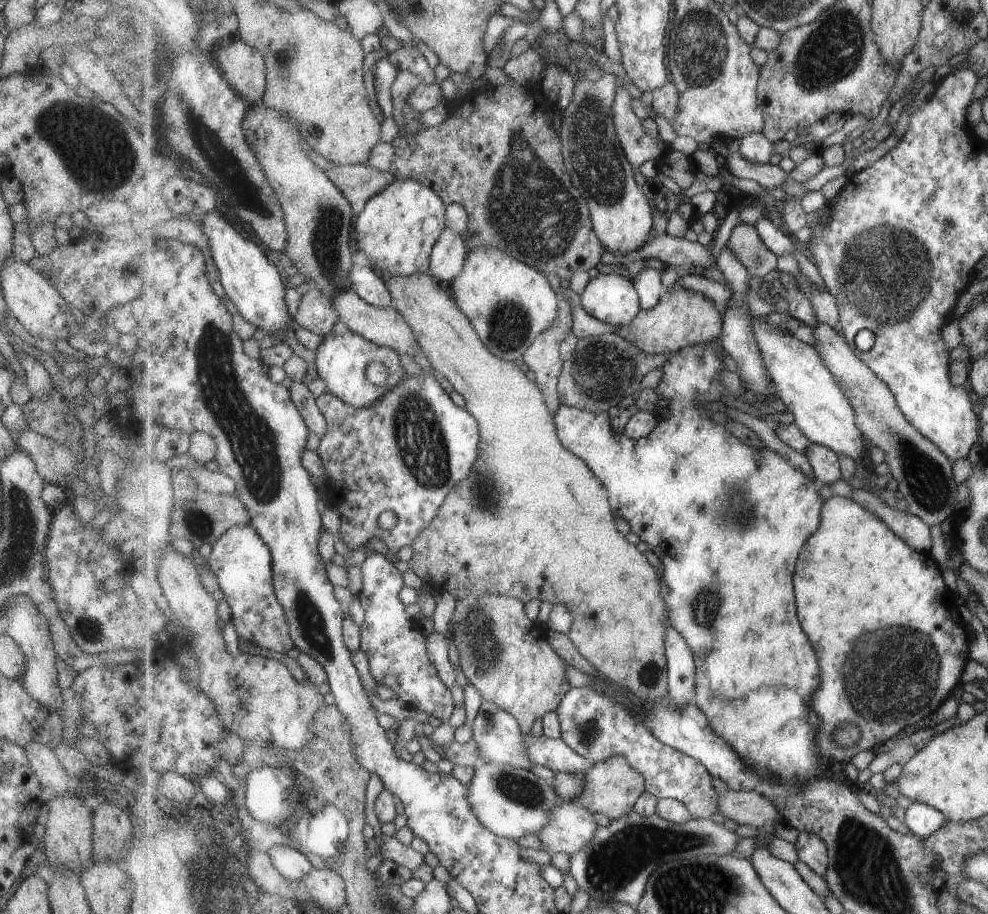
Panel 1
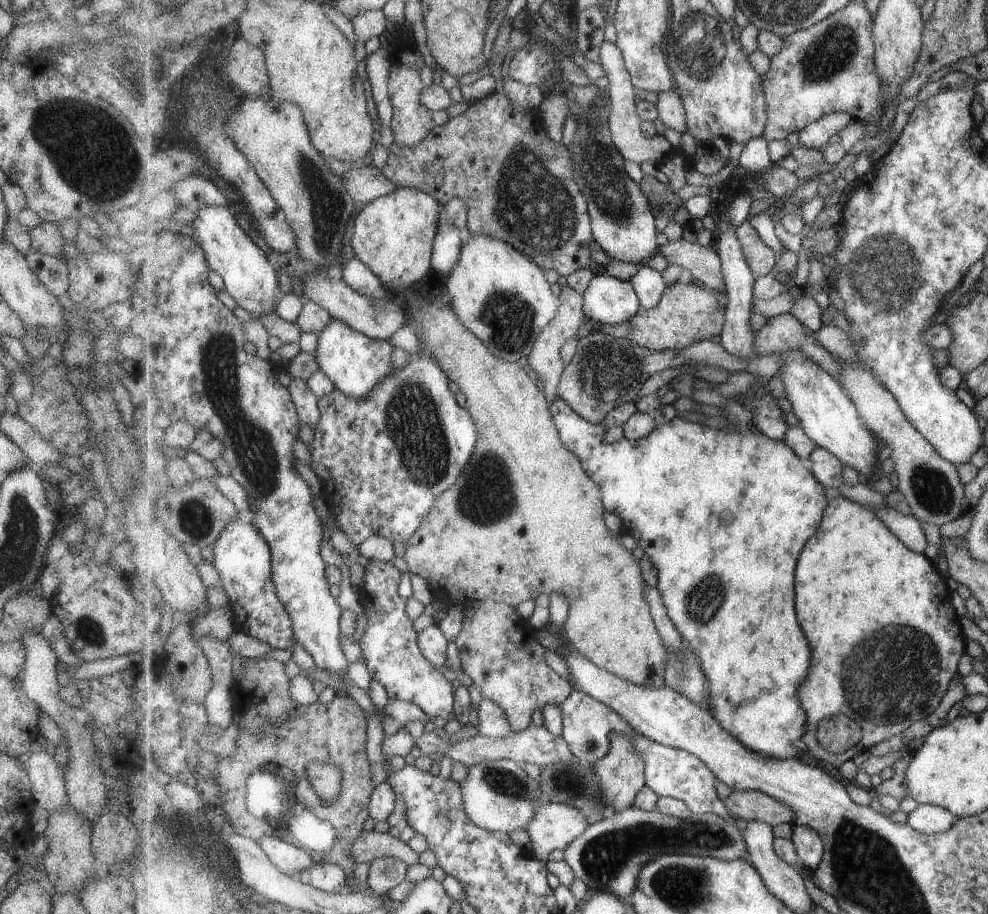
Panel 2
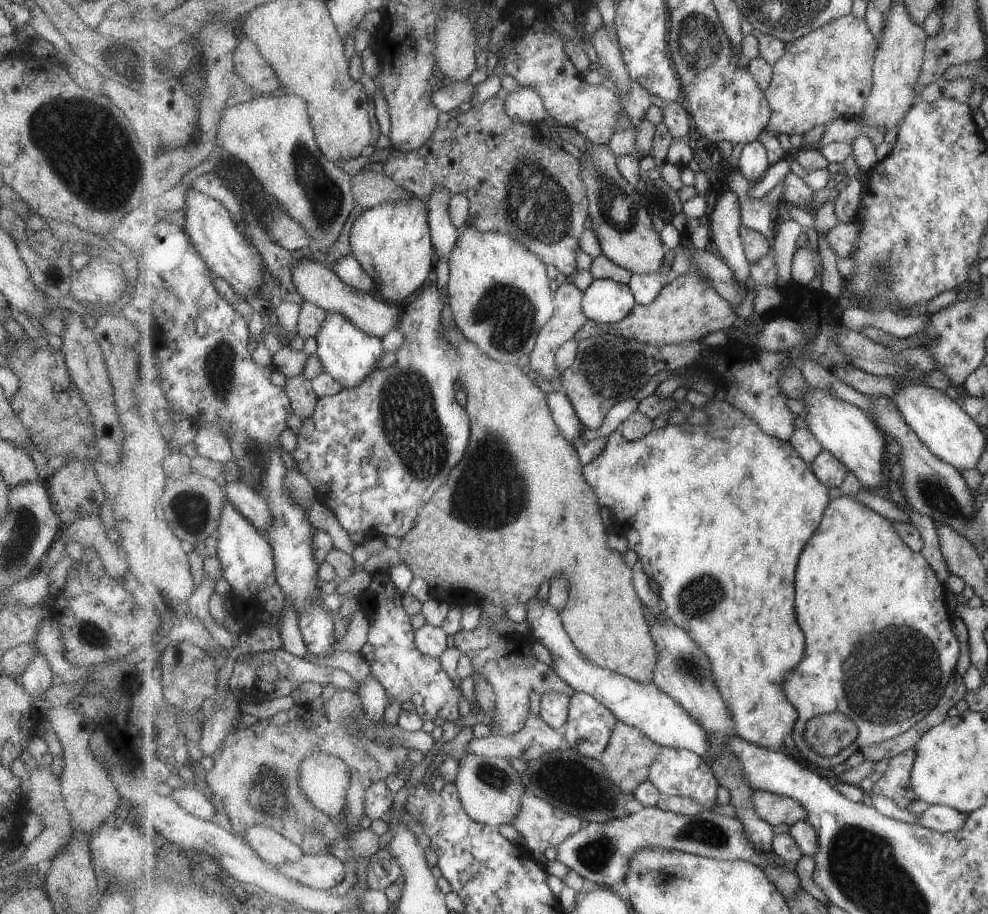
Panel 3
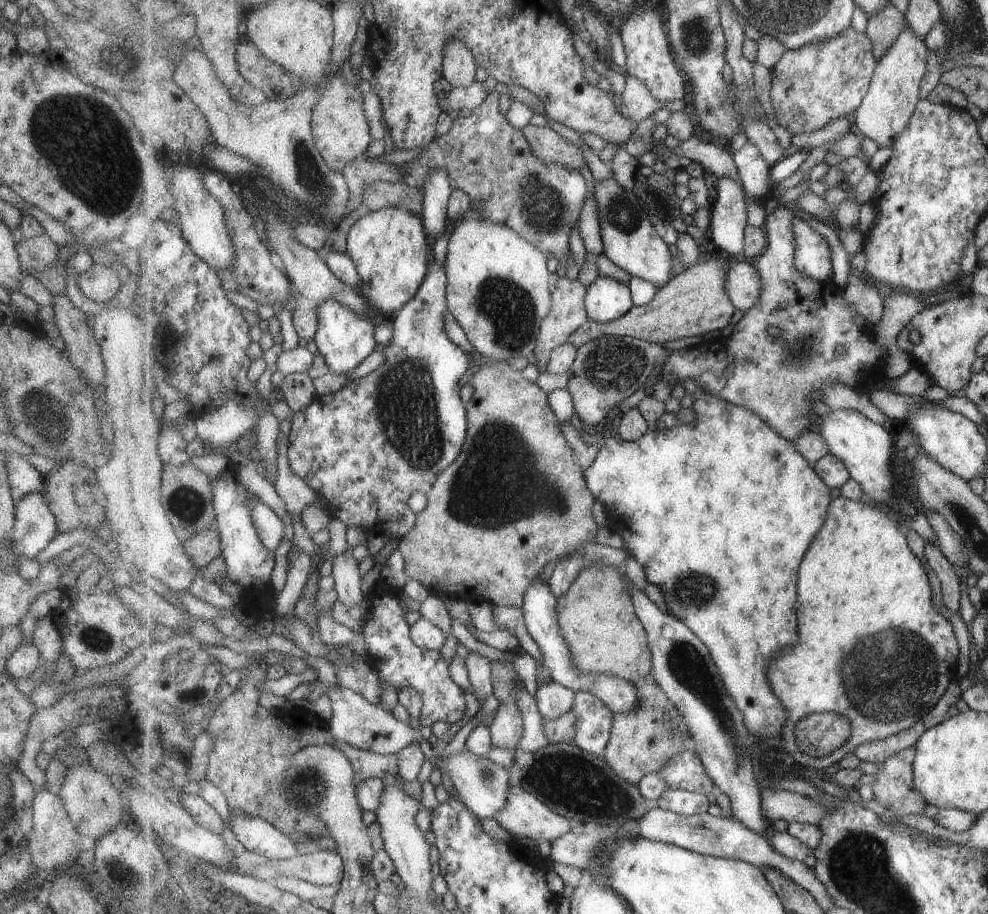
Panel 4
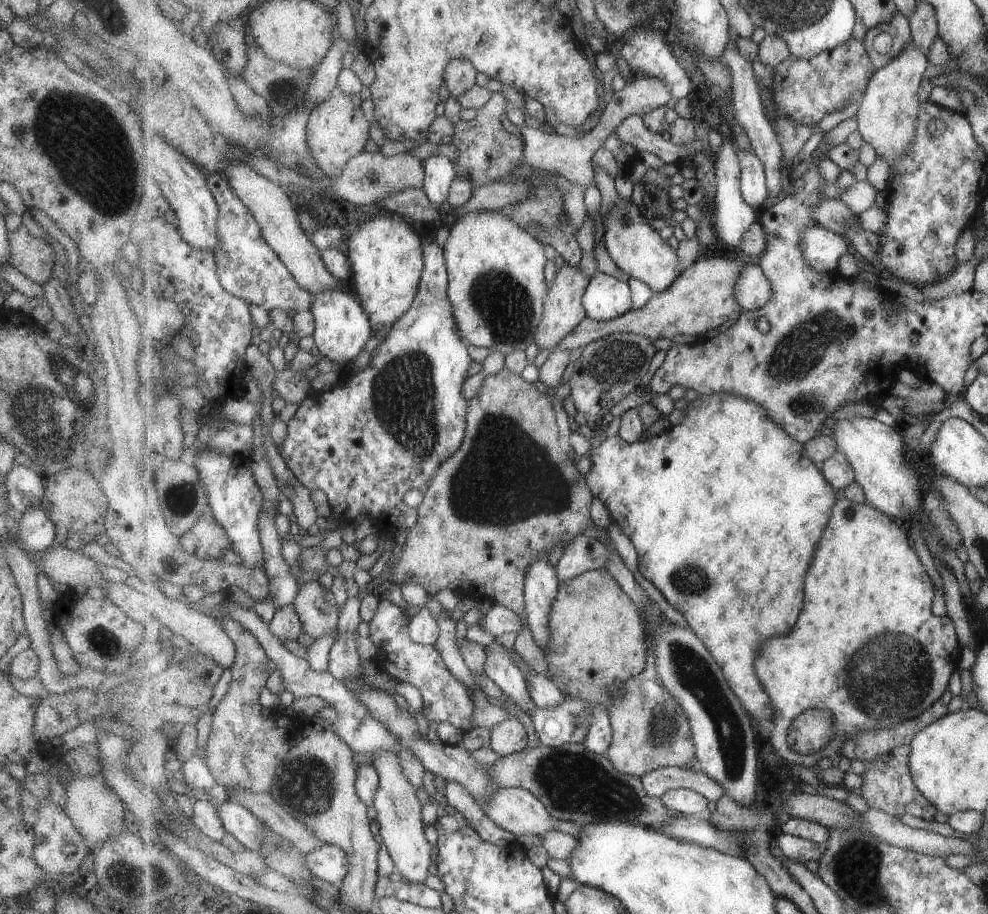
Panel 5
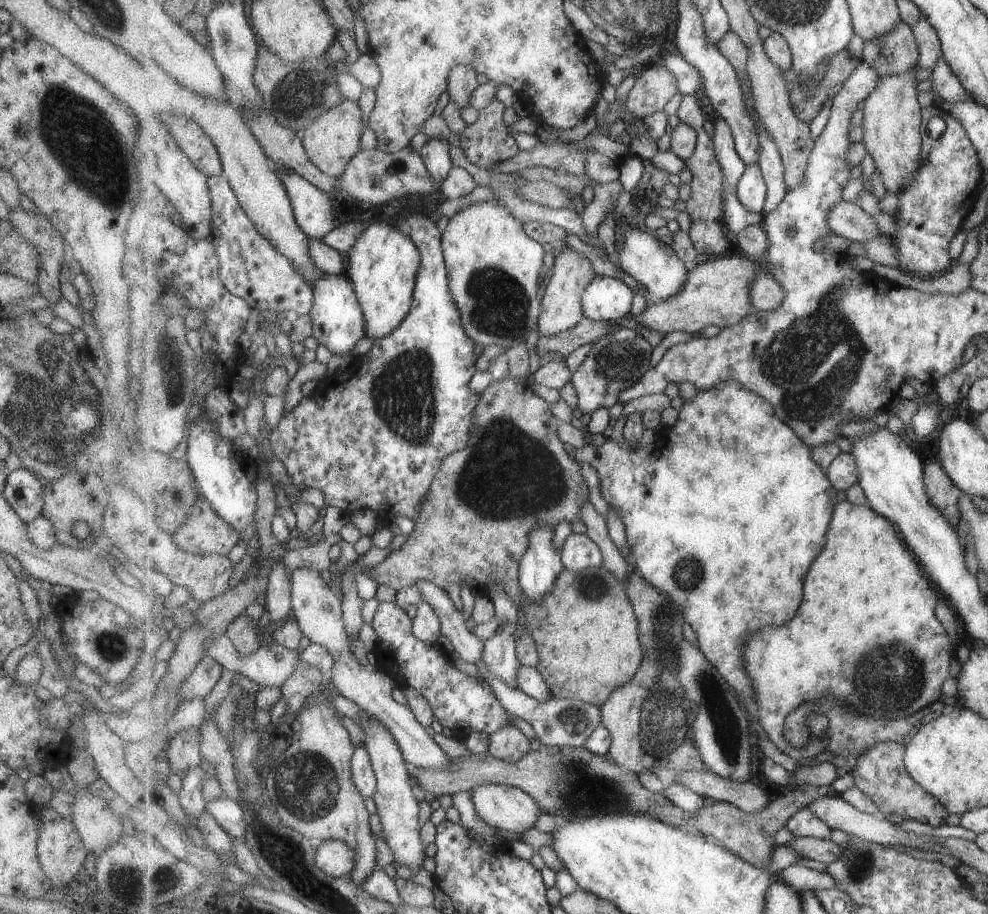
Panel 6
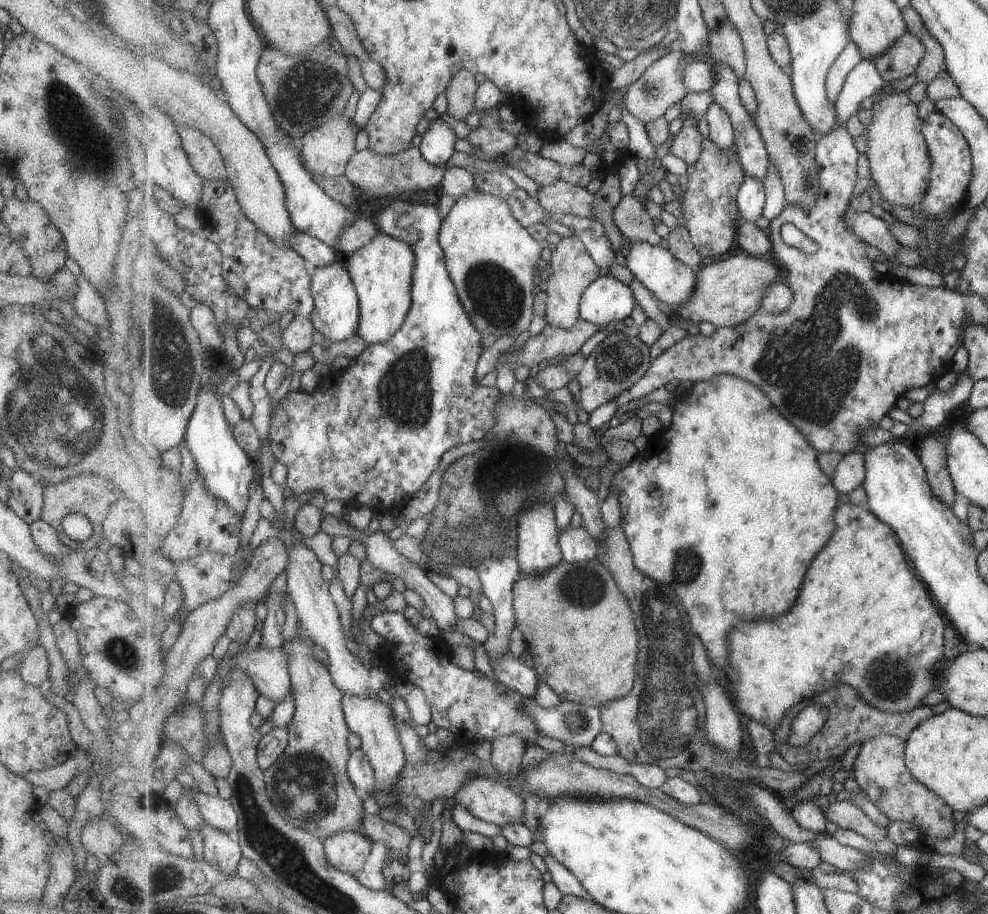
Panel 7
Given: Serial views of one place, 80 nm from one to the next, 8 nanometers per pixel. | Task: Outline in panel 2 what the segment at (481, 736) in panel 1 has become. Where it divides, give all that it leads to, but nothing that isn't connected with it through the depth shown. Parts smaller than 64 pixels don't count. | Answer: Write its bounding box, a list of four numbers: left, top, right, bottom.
[477,698,513,738]

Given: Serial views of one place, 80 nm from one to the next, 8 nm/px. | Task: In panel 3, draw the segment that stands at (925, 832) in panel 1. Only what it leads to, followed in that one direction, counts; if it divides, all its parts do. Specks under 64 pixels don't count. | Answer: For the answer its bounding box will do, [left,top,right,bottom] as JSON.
[917,805,966,833]

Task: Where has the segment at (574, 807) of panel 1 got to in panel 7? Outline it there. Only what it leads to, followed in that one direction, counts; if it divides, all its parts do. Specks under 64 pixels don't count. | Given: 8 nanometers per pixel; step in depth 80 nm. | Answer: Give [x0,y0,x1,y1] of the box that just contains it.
[453,775,523,826]

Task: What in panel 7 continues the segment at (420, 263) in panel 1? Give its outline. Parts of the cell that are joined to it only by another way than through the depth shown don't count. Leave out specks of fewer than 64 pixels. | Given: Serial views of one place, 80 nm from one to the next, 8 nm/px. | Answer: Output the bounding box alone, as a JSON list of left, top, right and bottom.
[345,232,417,346]

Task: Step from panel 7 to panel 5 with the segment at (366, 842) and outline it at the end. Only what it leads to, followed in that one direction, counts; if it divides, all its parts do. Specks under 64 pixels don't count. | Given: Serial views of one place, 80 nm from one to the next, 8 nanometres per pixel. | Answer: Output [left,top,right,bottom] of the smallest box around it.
[306,843,350,885]

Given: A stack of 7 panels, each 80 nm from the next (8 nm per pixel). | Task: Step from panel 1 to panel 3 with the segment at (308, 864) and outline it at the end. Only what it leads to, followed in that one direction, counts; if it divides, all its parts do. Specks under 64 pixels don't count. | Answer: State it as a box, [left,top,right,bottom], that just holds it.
[241,825,305,865]

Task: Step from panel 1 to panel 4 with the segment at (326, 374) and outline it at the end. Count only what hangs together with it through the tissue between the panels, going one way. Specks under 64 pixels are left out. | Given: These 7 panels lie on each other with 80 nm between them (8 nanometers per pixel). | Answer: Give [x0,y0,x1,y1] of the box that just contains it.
[314,300,377,375]

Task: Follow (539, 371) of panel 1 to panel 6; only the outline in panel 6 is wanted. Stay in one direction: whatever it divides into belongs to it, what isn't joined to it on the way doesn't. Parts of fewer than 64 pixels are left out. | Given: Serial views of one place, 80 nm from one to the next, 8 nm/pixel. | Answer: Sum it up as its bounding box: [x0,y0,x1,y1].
[538,247,597,337]

